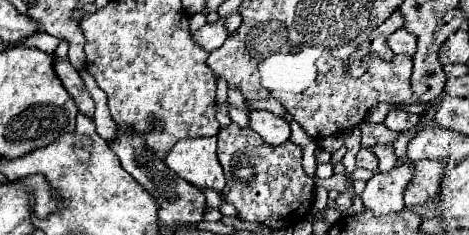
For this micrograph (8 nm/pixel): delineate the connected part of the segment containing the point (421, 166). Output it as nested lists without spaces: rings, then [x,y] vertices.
[[[418,160],[414,162],[414,166],[416,166],[416,176],[404,192],[406,206],[422,206],[430,200],[436,200],[442,176],[446,172],[444,162],[440,160]]]

